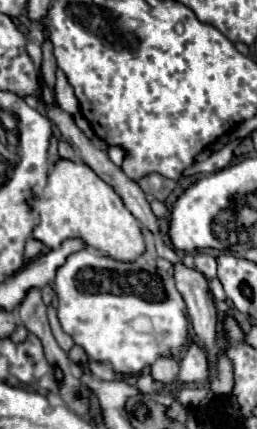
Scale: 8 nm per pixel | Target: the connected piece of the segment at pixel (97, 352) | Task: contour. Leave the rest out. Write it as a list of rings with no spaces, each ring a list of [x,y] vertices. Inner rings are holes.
[[[78,250],[70,254],[64,266],[58,268],[56,280],[58,318],[68,336],[84,348],[90,360],[110,362],[114,372],[124,376],[136,376],[144,368],[150,368],[158,358],[180,358],[188,342],[188,318],[186,302],[176,290],[176,280],[166,270],[160,270],[146,260],[122,262],[104,252]]]

